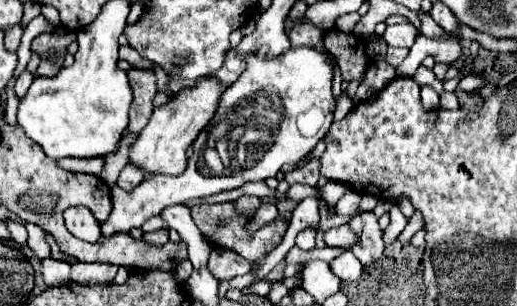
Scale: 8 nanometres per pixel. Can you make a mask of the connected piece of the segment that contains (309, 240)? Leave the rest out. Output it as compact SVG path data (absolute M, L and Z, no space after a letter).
M307 228L307 230L299 232L295 244L297 244L301 250L313 250L313 246L315 246L315 228L313 228L313 230Z

